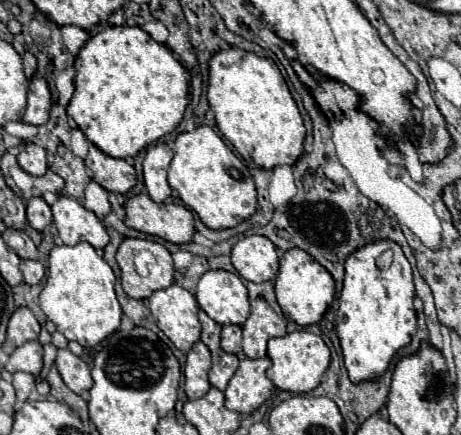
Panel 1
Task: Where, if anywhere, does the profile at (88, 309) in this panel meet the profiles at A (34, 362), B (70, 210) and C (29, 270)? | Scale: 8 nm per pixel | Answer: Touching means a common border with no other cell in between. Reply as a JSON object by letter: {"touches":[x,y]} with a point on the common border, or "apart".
{"A":"apart","B":{"touches":[83,241]},"C":{"touches":[45,273]}}

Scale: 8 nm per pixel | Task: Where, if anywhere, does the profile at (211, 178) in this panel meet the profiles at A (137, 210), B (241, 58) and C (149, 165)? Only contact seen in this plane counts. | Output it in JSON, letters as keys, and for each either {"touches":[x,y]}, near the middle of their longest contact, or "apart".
{"A":{"touches":[187,207]},"B":{"touches":[230,145]},"C":{"touches":[167,170]}}

